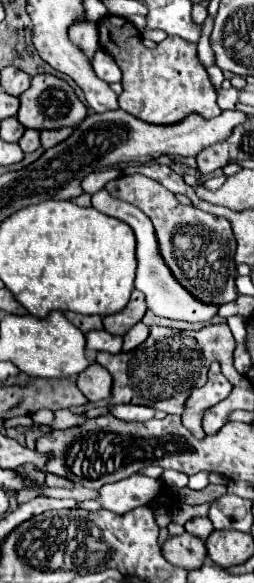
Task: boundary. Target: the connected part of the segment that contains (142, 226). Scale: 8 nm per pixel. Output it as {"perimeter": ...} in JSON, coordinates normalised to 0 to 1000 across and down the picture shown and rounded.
{"perimeter":[[[417,324],[362,334],[362,352],[394,365],[457,372],[457,376],[472,376],[472,379],[488,379],[488,383],[504,383],[520,389],[520,396],[535,403],[535,448],[543,448],[543,468],[535,468],[535,479],[528,479],[528,492],[575,506],[583,533],[598,533],[622,544],[748,551],[748,554],[803,554],[803,551],[827,551],[850,540],[858,523],[827,523],[827,520],[803,520],[803,516],[772,513],[732,492],[717,492],[701,485],[701,479],[685,475],[685,468],[669,465],[669,458],[654,455],[654,448],[630,437],[622,407],[606,400],[598,379],[543,355],[433,338],[433,331]]]}

